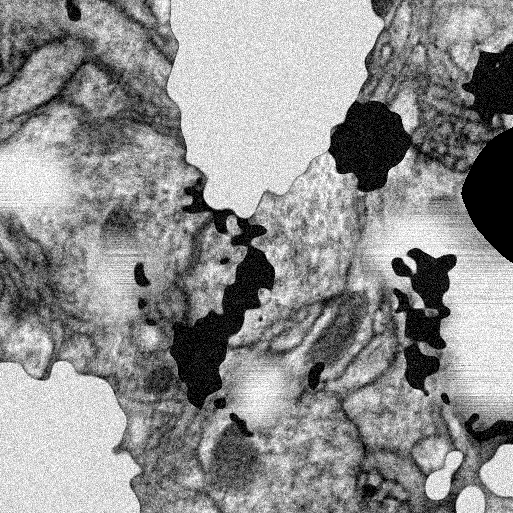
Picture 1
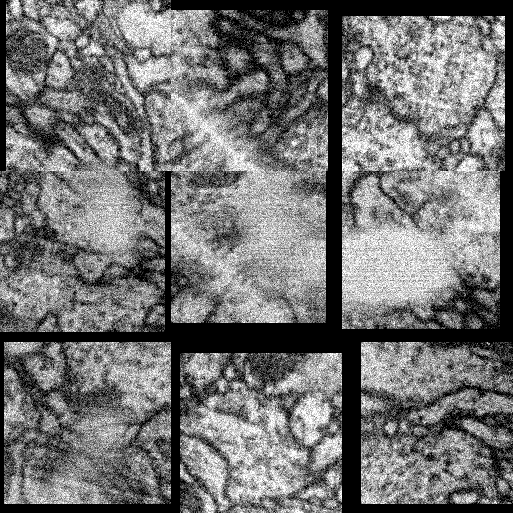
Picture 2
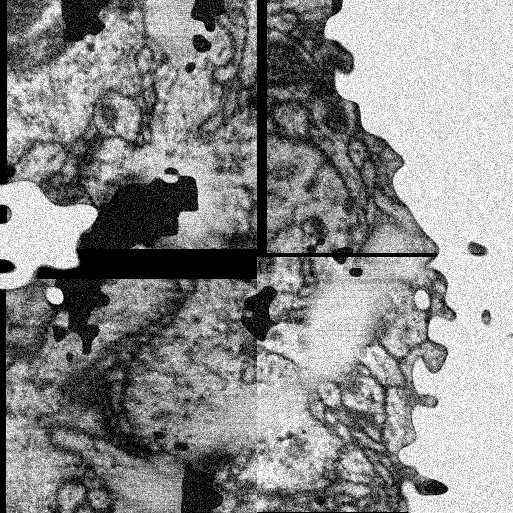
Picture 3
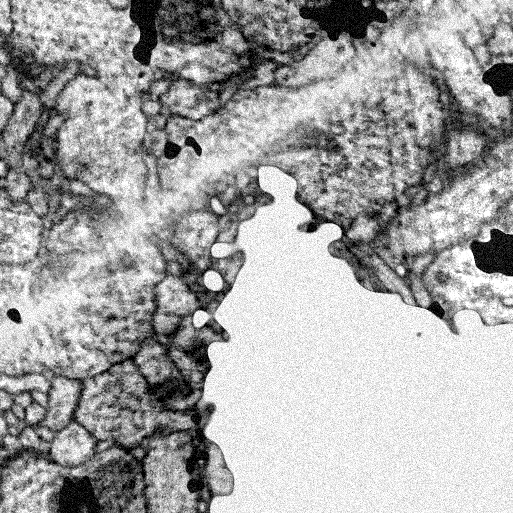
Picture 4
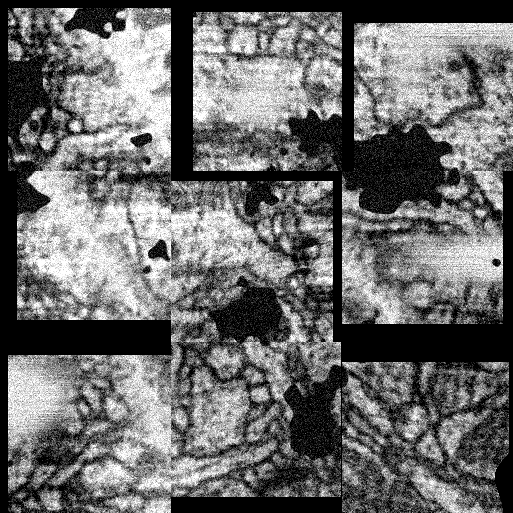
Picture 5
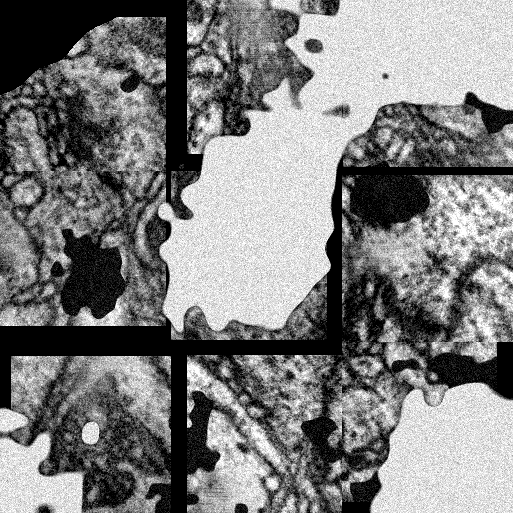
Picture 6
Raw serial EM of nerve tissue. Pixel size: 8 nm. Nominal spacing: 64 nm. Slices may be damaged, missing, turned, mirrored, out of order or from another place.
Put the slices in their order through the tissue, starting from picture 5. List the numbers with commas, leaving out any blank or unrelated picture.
5, 6, 2, 1, 4, 3

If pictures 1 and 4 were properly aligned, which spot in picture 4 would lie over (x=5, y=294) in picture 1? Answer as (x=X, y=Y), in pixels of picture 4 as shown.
(x=257, y=49)

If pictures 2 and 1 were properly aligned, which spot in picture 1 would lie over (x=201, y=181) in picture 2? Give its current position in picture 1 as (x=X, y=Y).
(x=107, y=230)

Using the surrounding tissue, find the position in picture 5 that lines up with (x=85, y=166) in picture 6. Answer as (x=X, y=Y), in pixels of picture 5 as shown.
(x=265, y=137)

